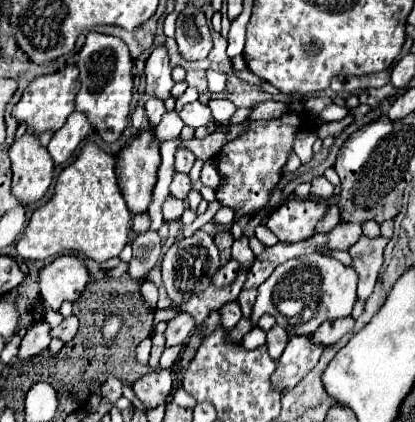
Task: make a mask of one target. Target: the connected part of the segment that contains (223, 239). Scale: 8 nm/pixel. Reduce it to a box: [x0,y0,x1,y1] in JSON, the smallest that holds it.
[215,230,233,266]

